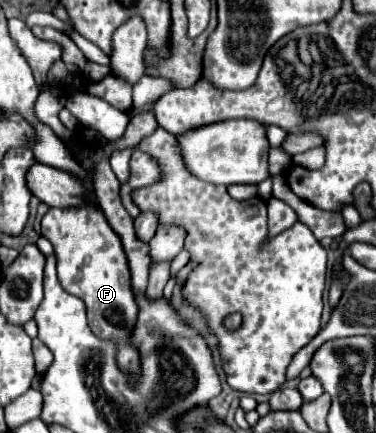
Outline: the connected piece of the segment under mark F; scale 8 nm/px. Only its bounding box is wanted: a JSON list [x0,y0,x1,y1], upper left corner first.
[42,207,140,379]

